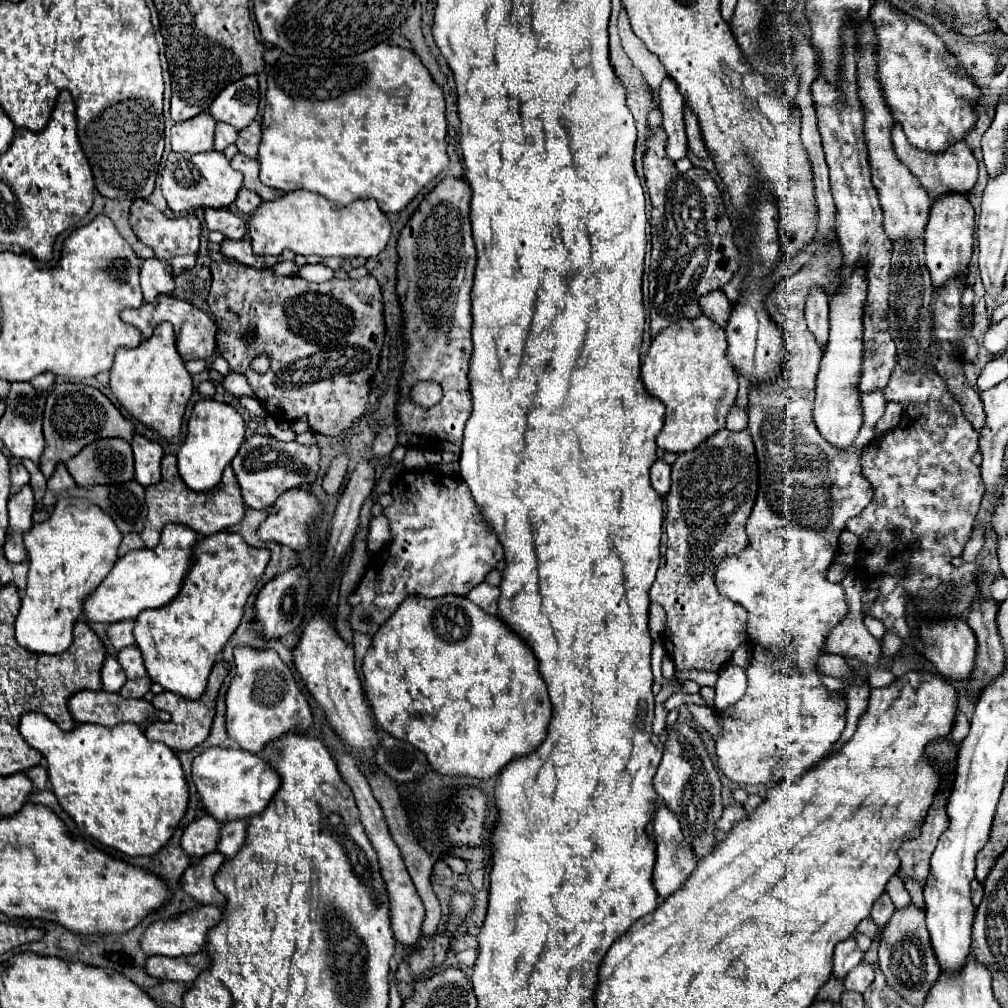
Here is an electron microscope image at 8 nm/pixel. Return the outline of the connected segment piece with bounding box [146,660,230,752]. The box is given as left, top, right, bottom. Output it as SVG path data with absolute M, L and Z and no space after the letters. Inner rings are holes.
M224 660L216 662L216 666L212 668L212 674L210 674L210 678L208 678L208 688L206 688L206 692L202 694L200 700L186 700L186 698L182 698L182 696L178 696L178 694L172 694L172 692L162 692L162 694L154 696L152 704L158 706L160 710L170 712L172 720L170 720L170 722L152 722L152 724L146 728L146 738L148 738L148 740L164 742L168 748L178 750L178 752L182 752L182 750L192 750L194 746L202 744L202 742L208 738L208 734L210 734L212 720L214 720L214 714L216 714L216 698L218 698L218 692L220 692L220 688L222 688L224 678L226 678L228 672L230 672L230 664L228 664L228 662L224 662Z

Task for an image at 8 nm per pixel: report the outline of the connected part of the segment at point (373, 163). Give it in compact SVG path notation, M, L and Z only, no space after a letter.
M378 44L362 54L346 56L346 58L338 58L338 60L302 58L302 56L282 54L268 72L268 92L266 92L266 108L264 108L264 120L262 120L262 142L260 142L258 162L260 162L260 180L270 188L278 188L282 192L312 190L342 206L346 206L358 198L374 198L384 214L400 212L432 178L436 178L448 166L446 146L448 144L446 144L446 116L444 116L442 88L432 80L430 72L424 68L420 58L412 50L406 50L400 46Z

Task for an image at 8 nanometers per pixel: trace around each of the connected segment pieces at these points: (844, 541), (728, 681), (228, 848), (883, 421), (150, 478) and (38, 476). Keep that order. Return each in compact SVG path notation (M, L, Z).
M844 530L840 536L840 548L842 548L842 552L854 552L858 548L858 538L852 532Z
M728 662L722 666L722 670L718 672L718 682L716 682L716 710L726 708L734 702L738 702L738 698L746 692L746 672L744 668L736 666L734 662Z
M248 820L226 822L224 828L222 828L222 838L220 838L220 844L218 844L218 852L226 854L228 858L234 858L234 854L238 854L238 850L246 842L246 828L248 828Z
M888 402L884 416L876 422L876 434L880 436L884 432L890 432L894 426L898 426L900 416L902 416L902 404L898 406L898 402Z
M140 434L132 440L132 450L136 458L136 480L142 486L152 486L162 480L160 476L160 460L164 456L164 450L158 442L152 442Z
M22 460L22 464L26 466L26 470L30 472L30 486L32 486L32 490L34 490L34 498L36 498L36 502L40 502L42 498L44 498L44 492L46 492L46 478L44 478L44 474L40 472L40 468L38 468L38 464L36 462L32 462L32 460Z

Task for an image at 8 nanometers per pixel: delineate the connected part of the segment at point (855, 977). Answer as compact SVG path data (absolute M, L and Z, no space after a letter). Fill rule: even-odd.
M860 962L858 966L854 966L846 980L844 980L844 990L856 990L860 994L866 992L866 988L872 984L874 980L874 974L876 974L876 964L866 964L866 962Z

